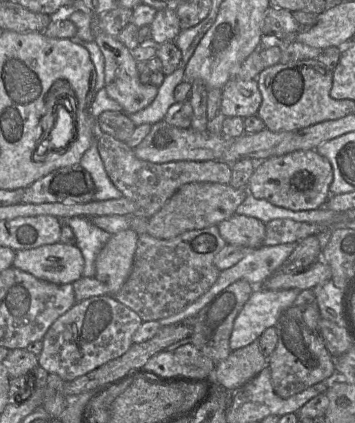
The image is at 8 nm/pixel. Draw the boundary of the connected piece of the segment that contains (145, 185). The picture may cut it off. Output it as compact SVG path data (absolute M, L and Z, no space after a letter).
M102 133L97 149L105 170L124 198L134 202L136 214L150 218L185 184L219 183L229 184L231 181L231 165L219 160L207 161L175 161L168 163L152 163L138 159L134 149L126 142L120 141L109 134Z

